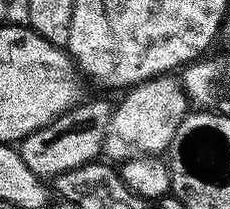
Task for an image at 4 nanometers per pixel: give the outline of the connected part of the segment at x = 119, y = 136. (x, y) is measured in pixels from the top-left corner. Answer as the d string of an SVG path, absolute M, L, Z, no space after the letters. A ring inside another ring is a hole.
M158 76L138 82L126 94L129 95L121 103L112 107L104 157L110 163L120 164L130 158L164 155L173 142L179 124L190 113L191 101L188 93L176 77Z

